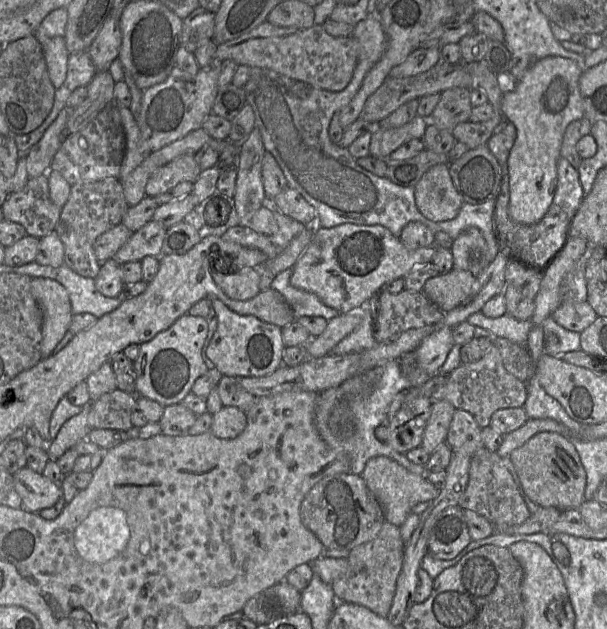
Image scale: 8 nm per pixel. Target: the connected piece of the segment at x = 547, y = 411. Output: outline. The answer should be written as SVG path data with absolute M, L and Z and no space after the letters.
M536 375L527 383L528 396L523 406L529 419L553 419L571 430L578 430L579 423L572 419L563 406L540 385Z

